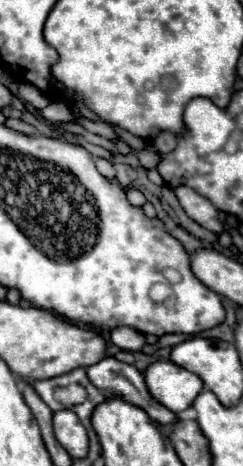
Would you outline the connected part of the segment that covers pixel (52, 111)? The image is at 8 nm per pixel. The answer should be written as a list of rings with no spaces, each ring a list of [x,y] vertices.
[[[52,102],[52,104],[48,104],[44,110],[40,110],[40,114],[46,120],[50,120],[50,122],[72,122],[72,120],[76,120],[76,116],[72,114],[72,110],[64,102]]]

